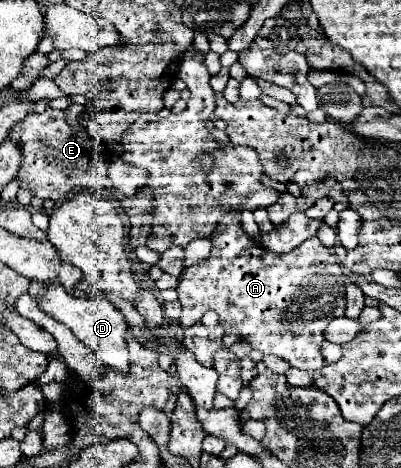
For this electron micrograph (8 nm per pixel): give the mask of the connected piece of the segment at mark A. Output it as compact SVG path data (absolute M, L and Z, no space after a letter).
M228 213L212 233L212 251L198 265L186 267L180 275L178 301L182 305L180 323L184 327L194 325L206 311L216 311L220 315L220 325L226 331L238 331L240 341L252 345L252 349L262 351L264 355L276 355L288 361L296 369L320 369L326 365L320 349L324 339L324 329L330 319L344 315L346 295L344 283L346 275L336 263L332 249L324 247L318 237L306 239L290 253L272 253L260 243L252 241L240 227L240 213Z

